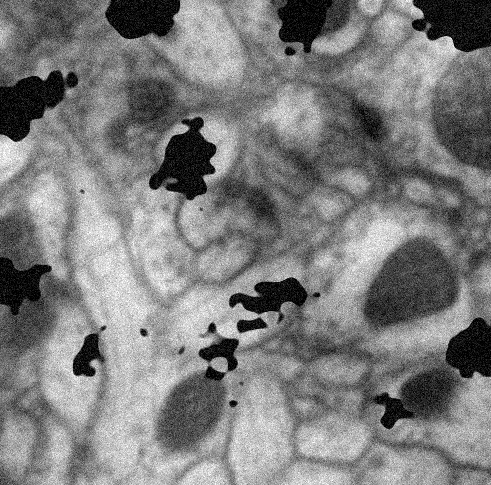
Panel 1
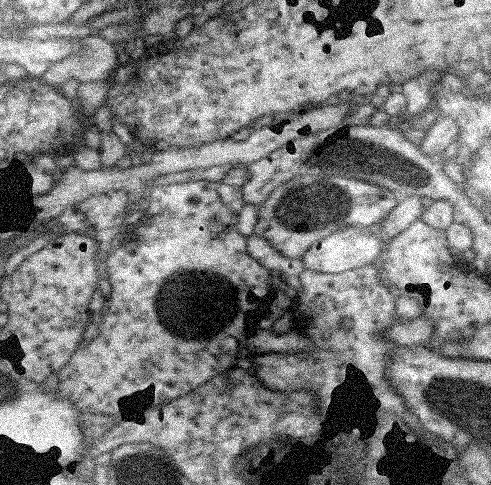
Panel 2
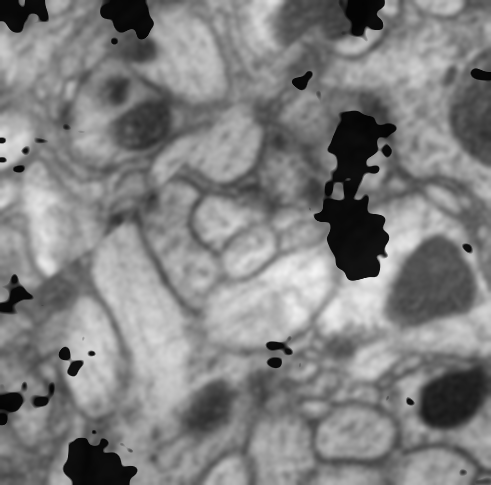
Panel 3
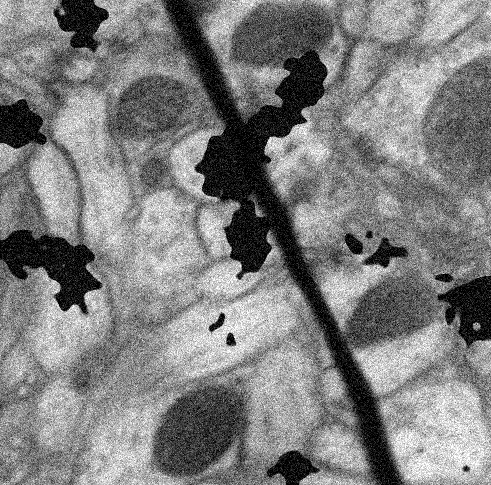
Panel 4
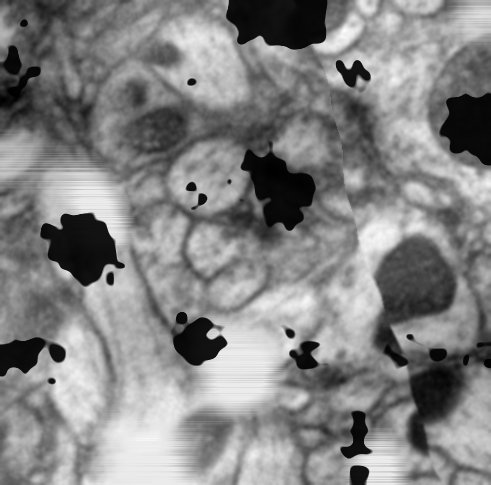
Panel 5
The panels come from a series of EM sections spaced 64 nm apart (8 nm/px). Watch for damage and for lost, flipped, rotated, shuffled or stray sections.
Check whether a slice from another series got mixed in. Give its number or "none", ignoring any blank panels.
2

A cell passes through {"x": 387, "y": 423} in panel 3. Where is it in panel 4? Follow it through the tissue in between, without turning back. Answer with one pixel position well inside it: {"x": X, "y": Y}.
{"x": 344, "y": 449}

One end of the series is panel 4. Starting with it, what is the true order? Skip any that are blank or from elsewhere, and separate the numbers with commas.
4, 1, 5, 3

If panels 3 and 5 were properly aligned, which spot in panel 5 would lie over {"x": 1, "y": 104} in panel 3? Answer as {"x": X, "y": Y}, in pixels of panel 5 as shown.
{"x": 21, "y": 106}

